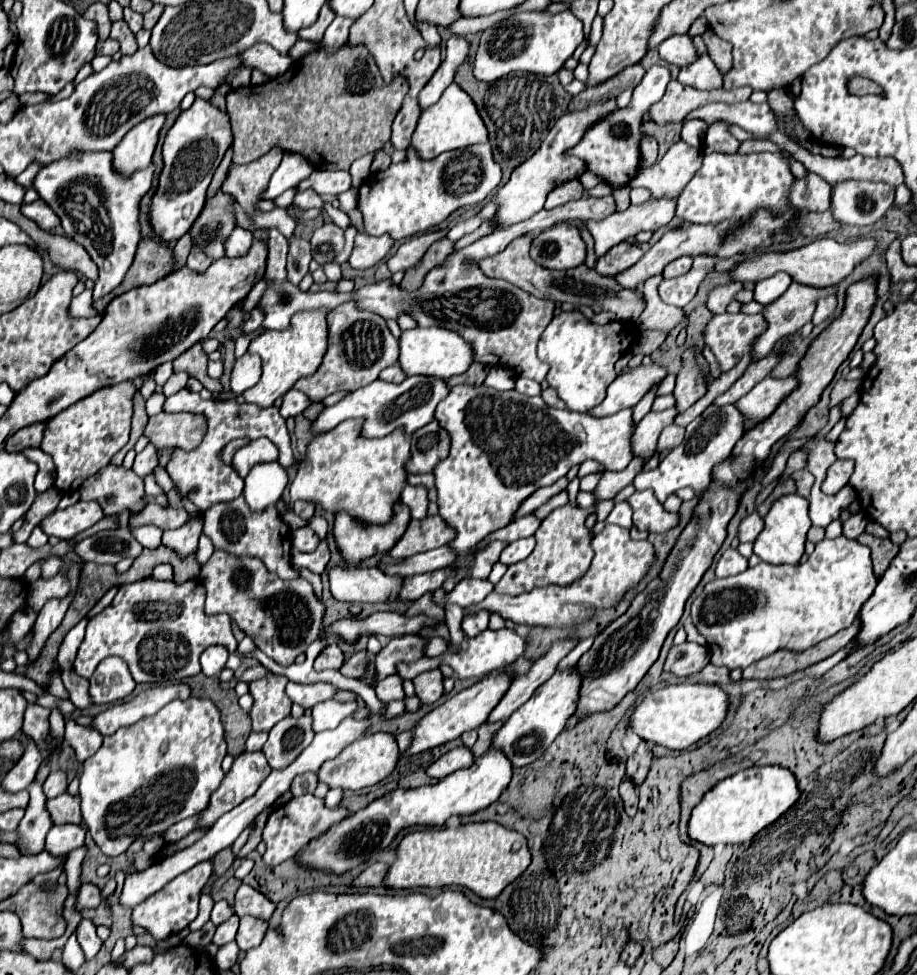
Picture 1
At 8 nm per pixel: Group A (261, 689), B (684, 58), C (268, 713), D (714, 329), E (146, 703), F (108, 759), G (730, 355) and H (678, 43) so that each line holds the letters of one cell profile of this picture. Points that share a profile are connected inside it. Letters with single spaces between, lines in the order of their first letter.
A C
B H
D G
E
F

